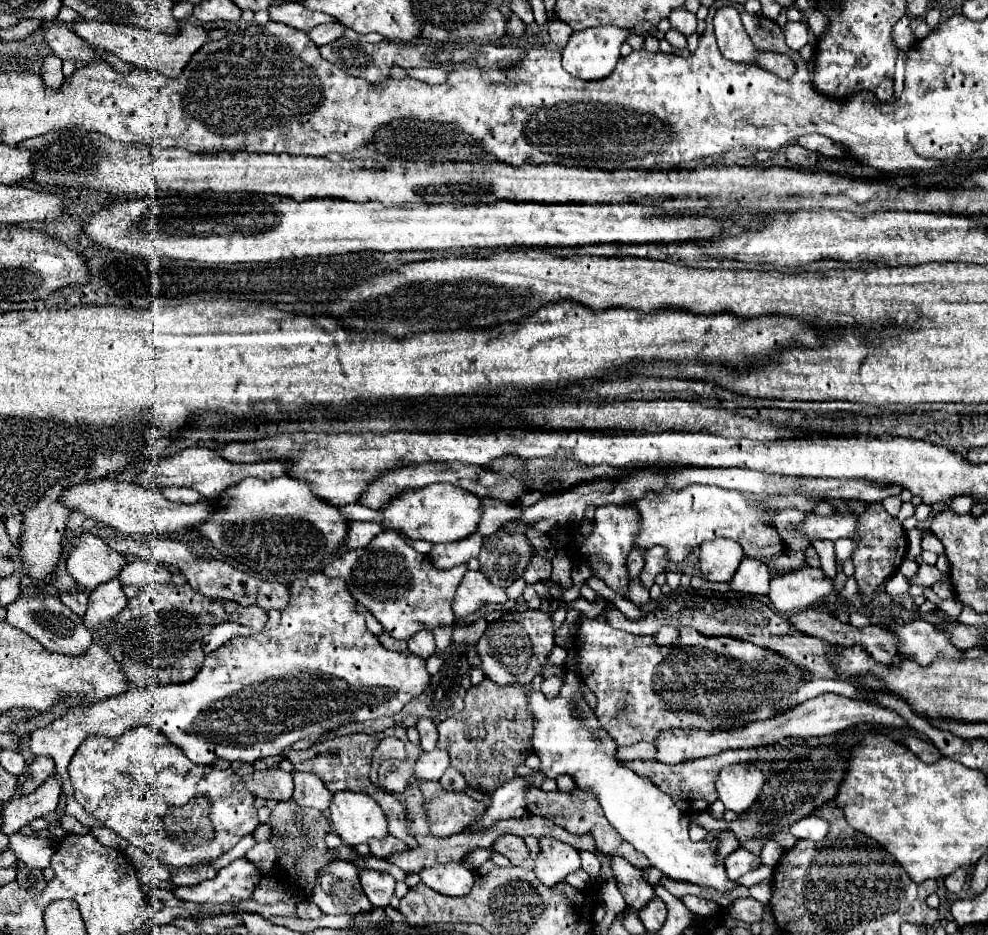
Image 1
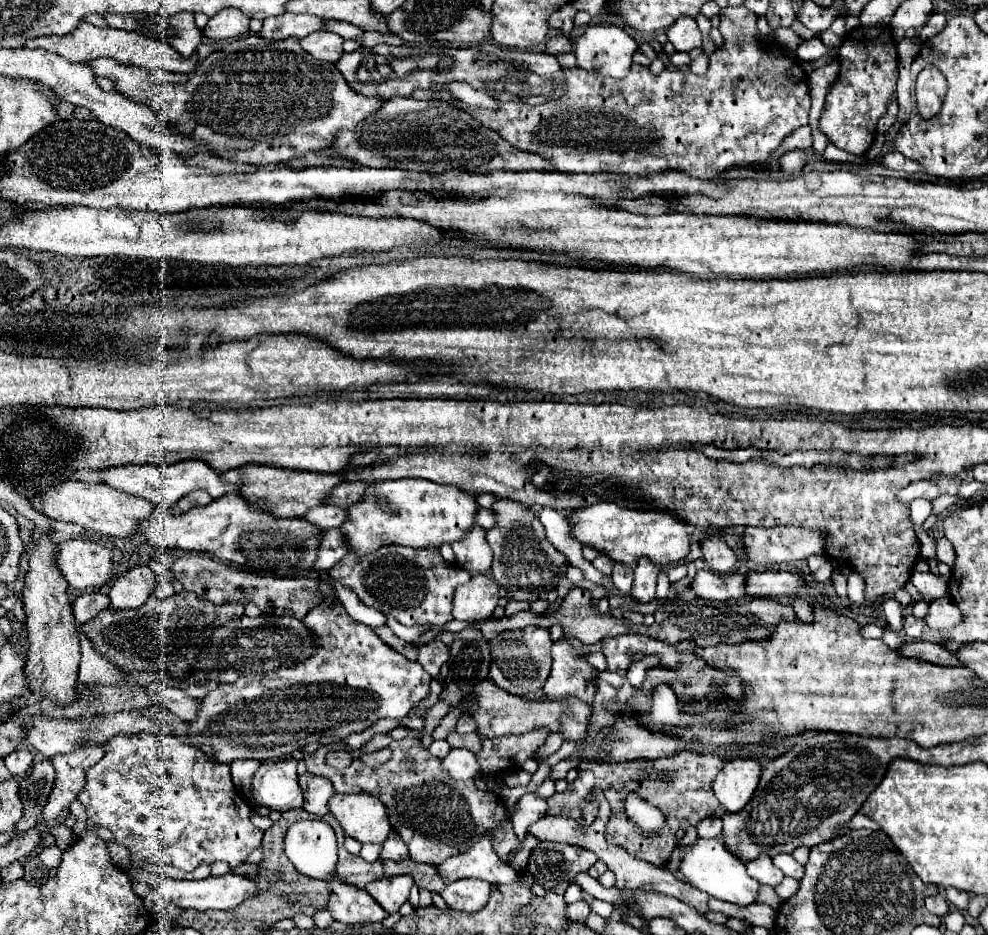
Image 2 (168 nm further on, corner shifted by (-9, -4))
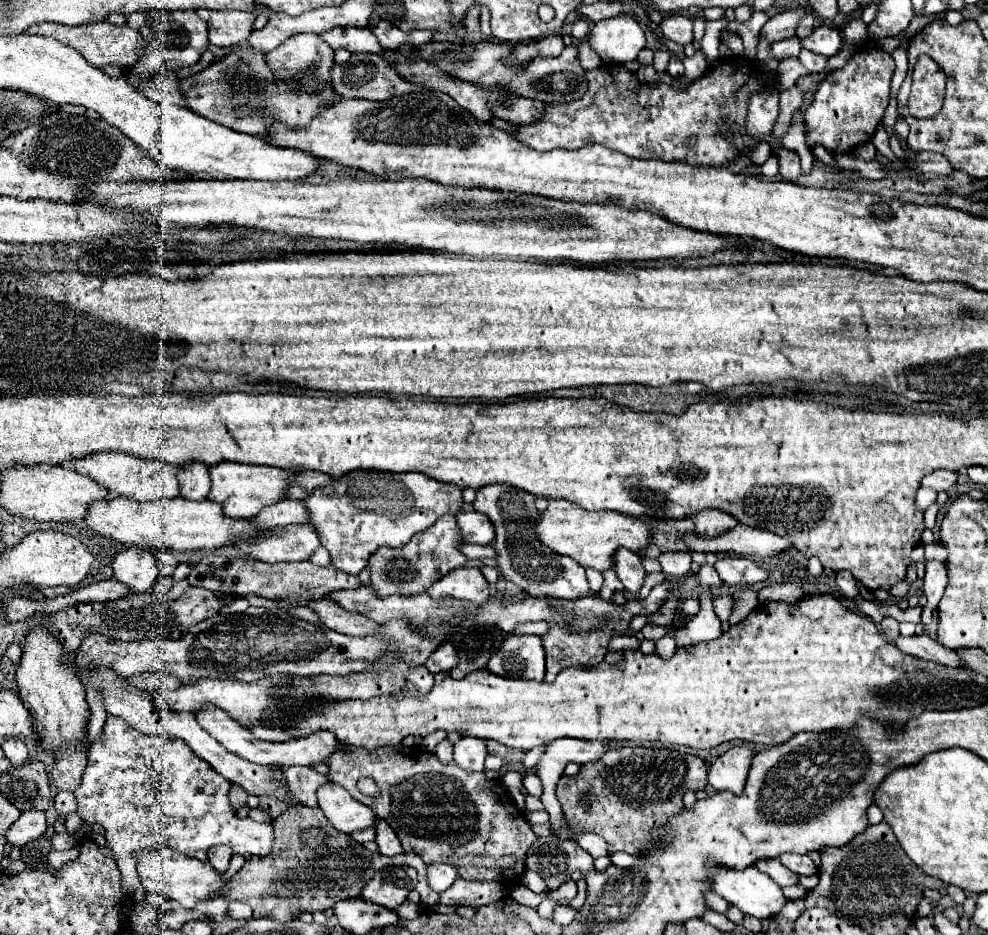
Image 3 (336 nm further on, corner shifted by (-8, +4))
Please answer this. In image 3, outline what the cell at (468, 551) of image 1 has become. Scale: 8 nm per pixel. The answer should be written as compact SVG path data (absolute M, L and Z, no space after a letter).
M463 511L457 515L457 527L465 543L475 545L491 545L495 539L493 525L489 525L489 519L477 511Z

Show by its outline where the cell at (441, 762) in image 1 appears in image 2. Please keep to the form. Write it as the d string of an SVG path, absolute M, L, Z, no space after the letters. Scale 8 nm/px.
M452 749L446 759L442 759L442 765L450 771L450 777L454 779L476 779L480 775L476 755L468 749Z

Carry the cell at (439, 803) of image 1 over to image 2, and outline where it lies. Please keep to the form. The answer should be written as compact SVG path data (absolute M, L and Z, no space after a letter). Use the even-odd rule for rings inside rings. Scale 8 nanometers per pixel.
M376 735L372 737L364 747L350 751L354 755L354 761L350 767L334 769L326 763L326 753L330 751L330 745L318 747L314 753L306 753L304 761L310 773L328 777L336 789L336 793L370 793L378 797L390 811L390 825L392 829L402 837L410 851L410 859L418 863L428 865L440 865L448 857L454 857L458 853L464 853L470 849L470 845L486 833L486 829L494 829L492 833L492 849L502 859L502 863L508 863L508 855L518 849L520 841L512 831L510 813L506 813L504 801L500 795L492 791L480 791L474 785L474 779L458 781L458 791L450 789L450 777L444 769L436 767L436 761L430 759L430 753L420 745L418 739L404 739L394 741L390 735ZM388 747L392 751L392 759L378 769L366 767L358 757L362 753L372 753ZM392 773L398 773L400 787L408 791L392 791Z

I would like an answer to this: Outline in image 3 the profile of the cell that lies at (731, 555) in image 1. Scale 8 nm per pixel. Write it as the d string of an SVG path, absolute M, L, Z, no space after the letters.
M713 509L697 513L697 517L693 521L695 521L695 533L703 539L721 537L737 525L737 521L733 521L733 517L729 513L721 513L721 511L713 511Z

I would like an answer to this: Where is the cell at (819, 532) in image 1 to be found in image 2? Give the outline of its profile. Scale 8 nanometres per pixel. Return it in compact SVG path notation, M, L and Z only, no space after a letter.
M746 527L742 533L746 557L762 567L774 563L794 563L822 553L826 539L822 533L798 527Z

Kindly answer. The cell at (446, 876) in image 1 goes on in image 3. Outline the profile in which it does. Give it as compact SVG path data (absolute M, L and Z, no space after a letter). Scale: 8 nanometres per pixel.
M457 877L457 881L445 893L441 893L439 901L443 905L481 907L481 905L493 903L501 897L505 897L505 893L497 881L477 881L477 879Z

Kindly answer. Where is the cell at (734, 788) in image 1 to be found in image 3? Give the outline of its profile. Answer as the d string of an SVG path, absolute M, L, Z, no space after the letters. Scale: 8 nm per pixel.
M745 745L733 747L719 755L709 767L709 785L715 791L731 791L733 795L741 795L749 775L751 759L753 751Z

